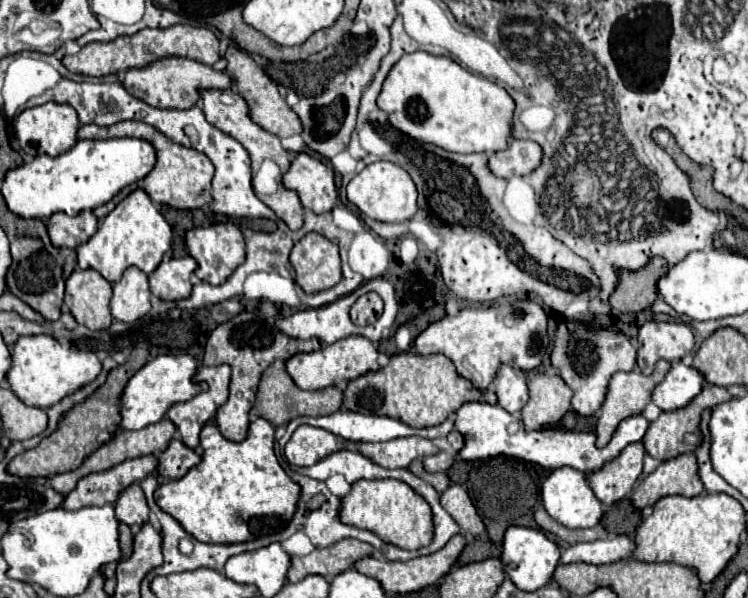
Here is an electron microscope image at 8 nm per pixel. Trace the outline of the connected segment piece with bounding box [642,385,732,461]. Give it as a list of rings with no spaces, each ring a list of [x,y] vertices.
[[[704,385],[704,389],[684,407],[684,409],[674,409],[674,411],[662,411],[660,417],[656,421],[650,423],[644,439],[642,439],[642,445],[646,449],[646,453],[658,461],[666,461],[666,459],[672,459],[680,453],[686,451],[686,443],[684,443],[684,433],[692,433],[698,429],[698,421],[700,421],[700,415],[704,409],[708,407],[714,407],[714,405],[720,405],[724,401],[730,401],[732,395],[724,389],[724,387],[716,387],[716,385]]]

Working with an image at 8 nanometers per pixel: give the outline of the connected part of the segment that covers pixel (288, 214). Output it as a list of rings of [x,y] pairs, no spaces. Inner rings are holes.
[[[278,187],[276,193],[272,195],[258,195],[258,199],[262,203],[266,203],[276,217],[280,217],[292,231],[298,231],[302,227],[302,219],[304,219],[304,207],[300,203],[300,197],[296,191],[290,191],[286,187]]]

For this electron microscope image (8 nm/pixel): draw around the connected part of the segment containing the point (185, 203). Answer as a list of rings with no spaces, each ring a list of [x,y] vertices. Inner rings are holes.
[[[120,121],[120,123],[110,125],[110,127],[100,127],[100,125],[92,125],[90,123],[90,125],[82,125],[78,129],[78,139],[110,139],[110,137],[138,137],[138,139],[146,139],[146,141],[150,141],[154,145],[158,161],[156,161],[156,167],[152,169],[152,173],[148,177],[140,179],[134,185],[128,185],[112,201],[108,201],[106,205],[94,209],[94,215],[98,219],[104,219],[128,193],[132,193],[138,187],[144,189],[150,195],[152,201],[166,203],[166,205],[176,207],[176,209],[202,209],[202,207],[212,203],[214,165],[210,163],[210,159],[204,153],[200,153],[200,151],[196,151],[192,147],[184,147],[184,145],[178,145],[178,143],[170,141],[158,129],[154,129],[152,125],[148,125],[144,121]]]

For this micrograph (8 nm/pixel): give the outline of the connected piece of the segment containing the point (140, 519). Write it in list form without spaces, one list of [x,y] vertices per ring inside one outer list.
[[[128,485],[118,501],[114,503],[114,509],[116,509],[116,519],[126,523],[126,525],[144,525],[148,521],[148,505],[146,505],[146,497],[144,497],[144,491],[140,485]]]

